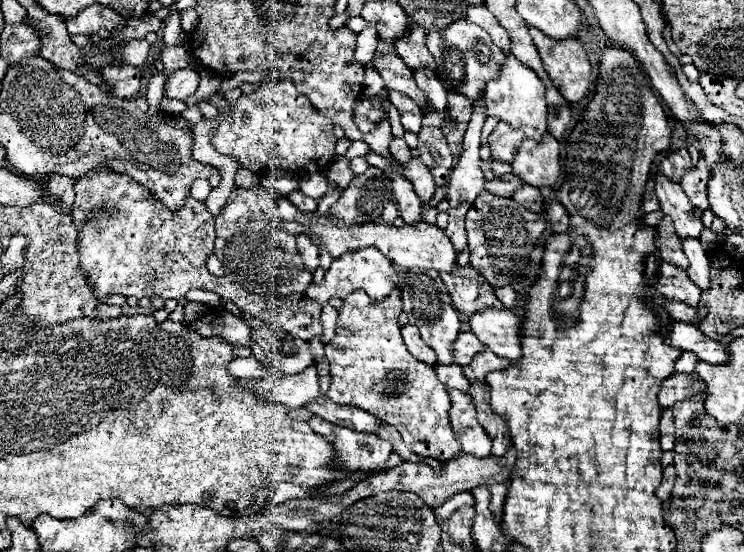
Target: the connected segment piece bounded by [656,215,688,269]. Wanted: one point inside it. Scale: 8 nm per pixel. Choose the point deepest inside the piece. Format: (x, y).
(667, 241)

